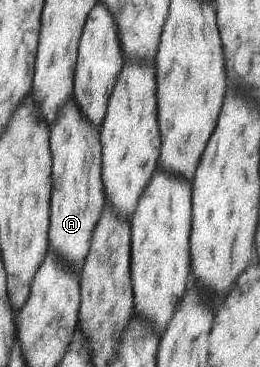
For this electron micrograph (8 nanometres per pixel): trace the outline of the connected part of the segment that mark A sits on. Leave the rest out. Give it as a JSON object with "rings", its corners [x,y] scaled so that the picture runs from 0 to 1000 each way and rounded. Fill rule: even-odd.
{"rings":[[[281,264],[238,300],[192,362],[192,403],[208,425],[208,499],[192,548],[192,673],[227,708],[242,708],[300,747],[315,744],[331,706],[346,700],[362,635],[412,553],[392,485],[396,409],[385,357],[388,349],[362,343],[308,305]]]}

